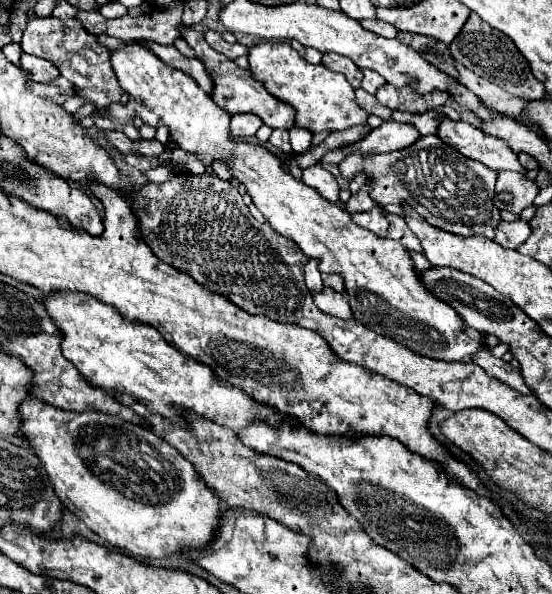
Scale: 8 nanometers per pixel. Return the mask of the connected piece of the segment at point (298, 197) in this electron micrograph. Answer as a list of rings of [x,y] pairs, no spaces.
[[[127,41],[125,47],[113,49],[111,65],[119,85],[131,99],[127,105],[113,105],[99,113],[119,123],[131,123],[133,117],[141,117],[143,123],[151,127],[167,125],[171,139],[177,141],[183,151],[197,153],[205,167],[211,167],[213,159],[225,161],[235,179],[245,183],[255,207],[267,217],[275,231],[293,239],[307,257],[317,259],[319,271],[343,277],[345,293],[349,295],[349,305],[357,321],[423,357],[439,361],[469,361],[485,347],[485,335],[467,327],[453,307],[437,299],[421,283],[415,263],[401,243],[379,239],[371,231],[357,227],[339,205],[327,201],[289,173],[285,175],[281,161],[265,147],[233,143],[229,139],[229,113],[217,107],[189,75],[163,63],[149,47],[137,41]]]

